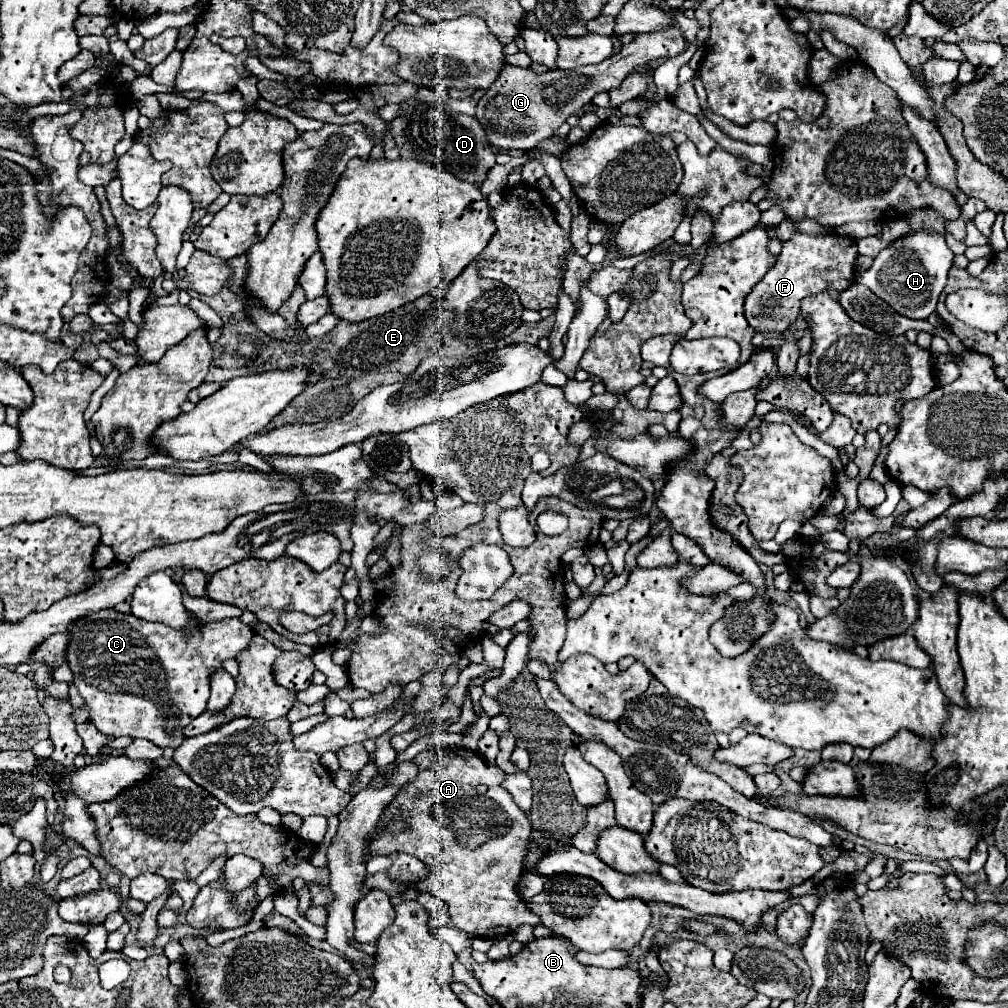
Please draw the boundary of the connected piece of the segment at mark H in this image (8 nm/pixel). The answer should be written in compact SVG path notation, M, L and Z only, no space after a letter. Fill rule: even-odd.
M920 230L884 248L874 258L872 266L856 276L856 282L868 286L878 298L882 298L898 314L914 320L926 320L936 310L936 302L946 286L946 278L952 262L954 262L954 254L946 246L944 236Z

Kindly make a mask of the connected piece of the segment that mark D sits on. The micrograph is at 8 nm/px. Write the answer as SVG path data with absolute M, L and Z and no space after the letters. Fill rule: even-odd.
M420 88L416 96L398 104L400 116L390 122L390 132L396 146L400 148L402 158L436 166L464 182L468 180L480 186L486 180L490 168L496 164L496 154L492 152L480 122L474 116L448 110L448 106L444 106L446 100L446 92Z

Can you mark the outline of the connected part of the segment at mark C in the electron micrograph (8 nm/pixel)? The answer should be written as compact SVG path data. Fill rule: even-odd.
M102 610L68 626L72 642L68 644L68 666L74 672L74 684L90 708L90 722L106 736L146 738L160 748L178 748L184 742L182 730L206 710L210 698L210 674L222 668L222 662L234 658L242 646L248 646L254 636L252 628L238 618L200 624L192 616L192 626L186 632L176 632L158 622L140 622L132 614Z

